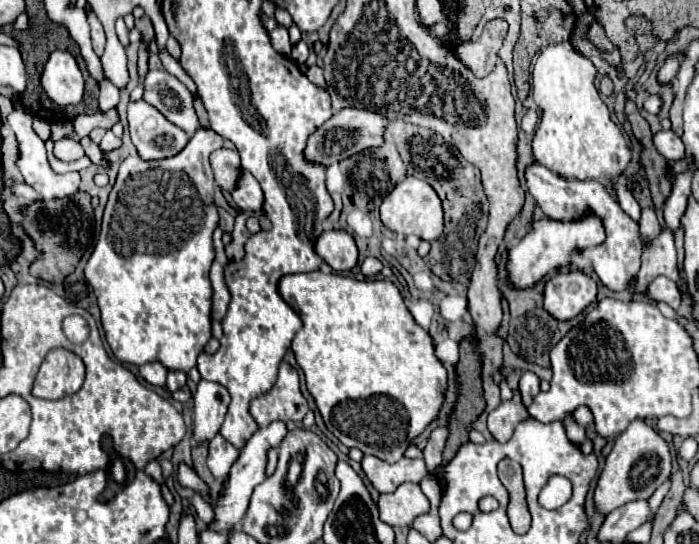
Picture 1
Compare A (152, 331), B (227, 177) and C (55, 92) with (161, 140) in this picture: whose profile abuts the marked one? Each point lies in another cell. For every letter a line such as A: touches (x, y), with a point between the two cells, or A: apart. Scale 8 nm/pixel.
A: touches (164, 158)
B: apart
C: apart

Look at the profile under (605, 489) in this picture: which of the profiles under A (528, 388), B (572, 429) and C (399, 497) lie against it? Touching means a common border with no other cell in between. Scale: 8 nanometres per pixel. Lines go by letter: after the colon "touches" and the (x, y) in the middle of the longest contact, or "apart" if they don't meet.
A: apart
B: apart
C: apart

